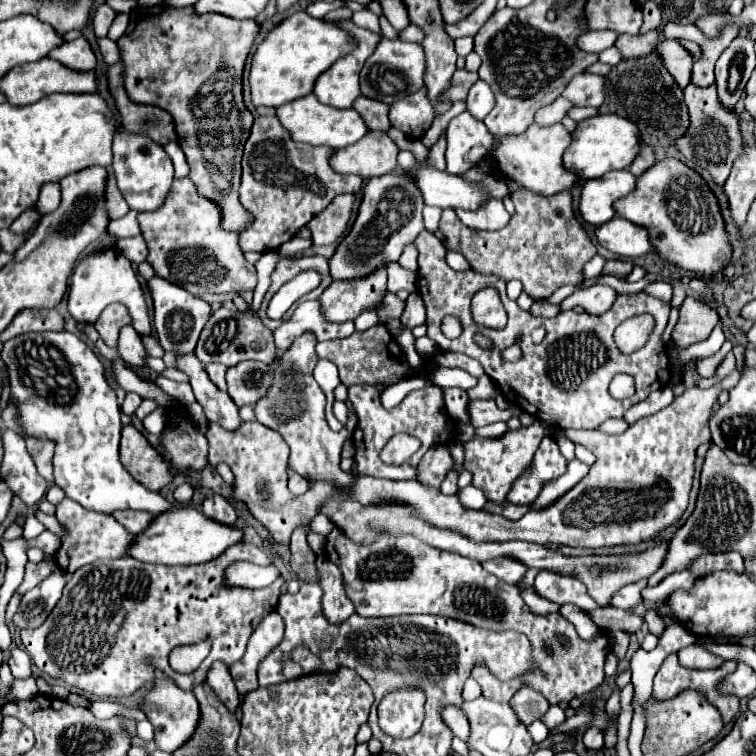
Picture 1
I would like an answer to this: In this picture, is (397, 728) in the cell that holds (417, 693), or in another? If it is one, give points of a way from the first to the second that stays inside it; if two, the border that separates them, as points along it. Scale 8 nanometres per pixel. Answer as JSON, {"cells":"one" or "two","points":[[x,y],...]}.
{"cells":"one","points":[[404,707],[404,719]]}

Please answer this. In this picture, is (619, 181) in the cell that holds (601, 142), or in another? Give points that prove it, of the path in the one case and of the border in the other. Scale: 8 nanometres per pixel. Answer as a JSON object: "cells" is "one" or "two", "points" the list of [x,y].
{"cells":"two","points":[[586,181],[588,179],[600,178],[601,176],[603,176],[603,174],[608,174],[612,171],[629,169]]}

